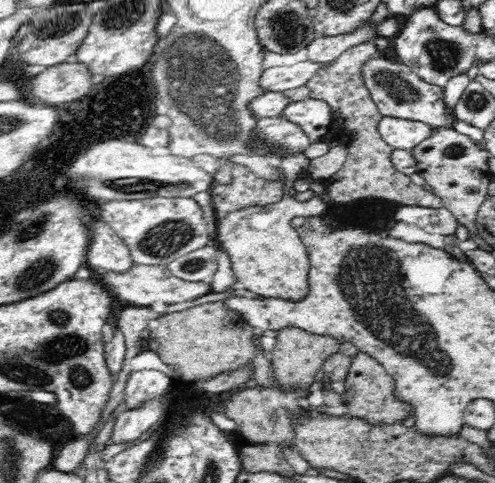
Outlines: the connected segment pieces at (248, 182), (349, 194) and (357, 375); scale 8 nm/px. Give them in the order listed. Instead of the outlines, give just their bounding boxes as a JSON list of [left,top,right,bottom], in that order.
[[210,164,287,218],[306,42,443,208],[344,352,412,427]]

